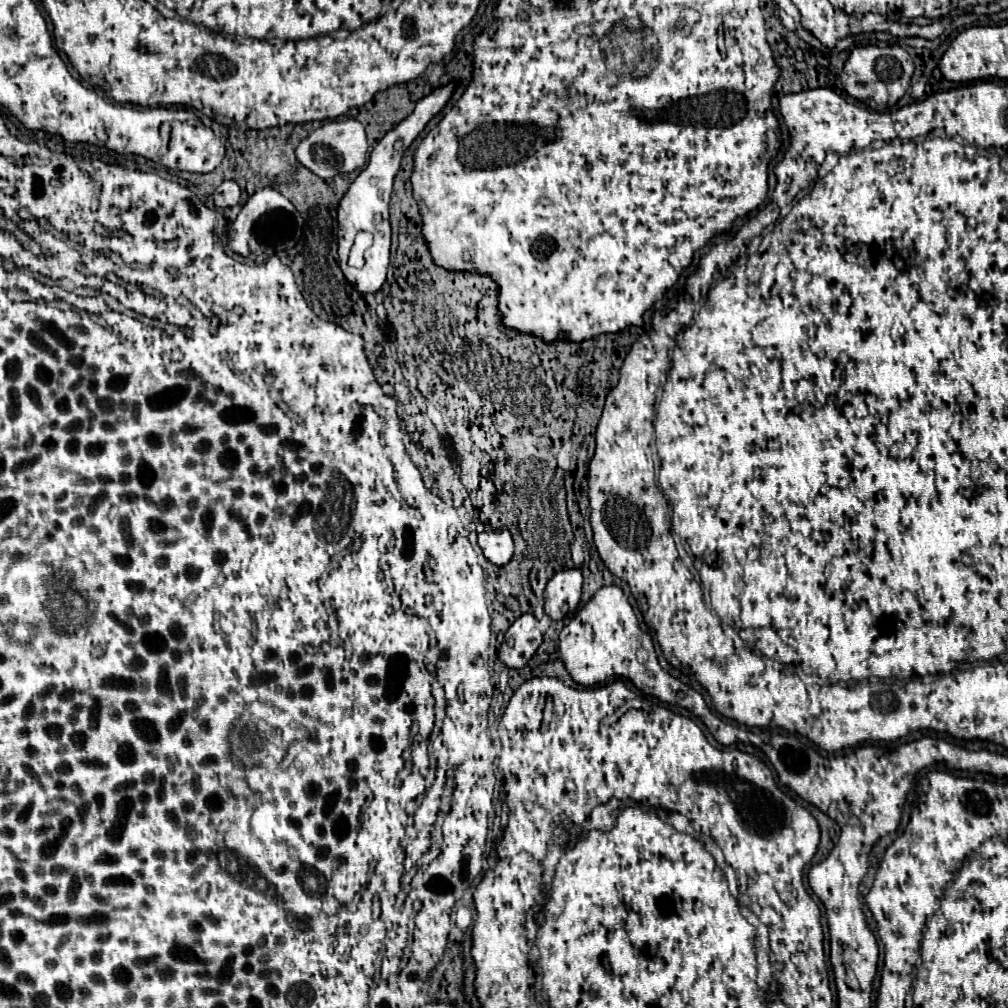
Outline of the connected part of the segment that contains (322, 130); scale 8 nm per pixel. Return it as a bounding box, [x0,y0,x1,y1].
[296,118,368,178]

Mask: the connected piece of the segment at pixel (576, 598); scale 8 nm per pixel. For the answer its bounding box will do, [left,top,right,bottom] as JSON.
[544,568,582,620]

